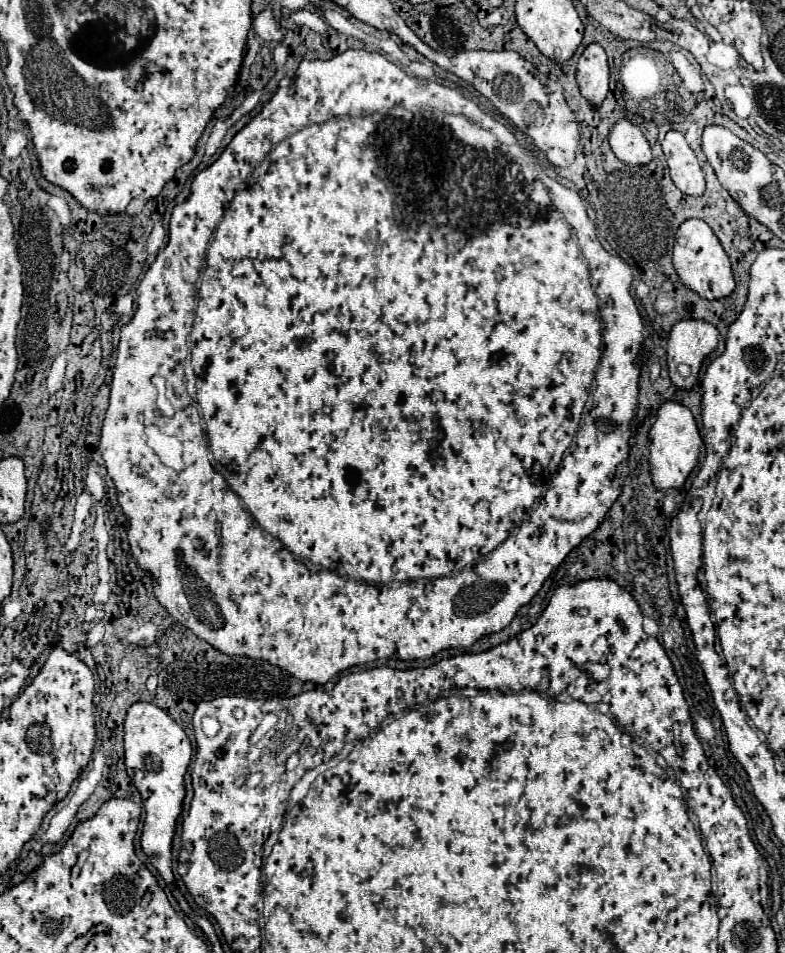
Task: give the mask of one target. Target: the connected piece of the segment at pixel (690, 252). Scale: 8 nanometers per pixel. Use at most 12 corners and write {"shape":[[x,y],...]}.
{"shape":[[701,219],[679,227],[673,265],[709,301],[735,289],[731,263]]}

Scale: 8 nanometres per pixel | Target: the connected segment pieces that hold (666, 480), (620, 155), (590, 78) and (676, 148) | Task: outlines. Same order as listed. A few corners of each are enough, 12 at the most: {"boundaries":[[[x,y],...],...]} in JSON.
{"boundaries":[[[663,403],[649,431],[661,491],[679,489],[703,445],[693,413]],[[619,119],[609,131],[615,157],[647,165],[651,147],[641,129]],[[587,45],[577,63],[581,95],[599,105],[609,91],[601,45]],[[679,131],[661,145],[673,183],[685,195],[703,195],[693,149]]]}

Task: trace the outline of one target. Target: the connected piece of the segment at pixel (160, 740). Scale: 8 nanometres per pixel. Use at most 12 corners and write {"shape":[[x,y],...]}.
{"shape":[[161,707],[125,717],[141,849],[167,885],[193,749]]}

